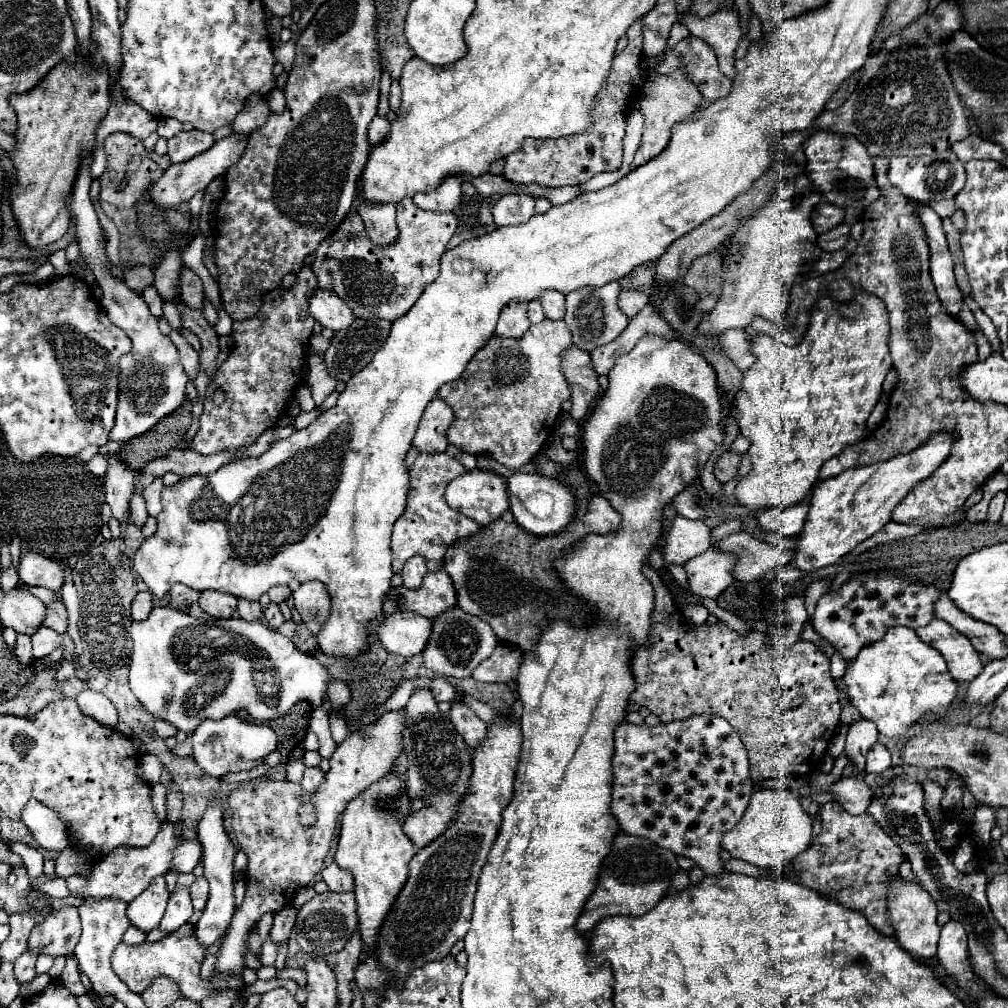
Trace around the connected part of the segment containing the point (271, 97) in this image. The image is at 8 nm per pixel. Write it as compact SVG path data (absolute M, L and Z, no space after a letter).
M275 87L267 96L270 110L275 113L283 111L286 105L284 92Z

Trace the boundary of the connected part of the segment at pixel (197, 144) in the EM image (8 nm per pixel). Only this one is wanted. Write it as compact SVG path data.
M191 129L191 131L181 131L179 135L171 137L167 141L167 155L171 159L171 163L183 163L189 161L191 157L207 151L211 145L215 143L211 133L199 131L199 129Z

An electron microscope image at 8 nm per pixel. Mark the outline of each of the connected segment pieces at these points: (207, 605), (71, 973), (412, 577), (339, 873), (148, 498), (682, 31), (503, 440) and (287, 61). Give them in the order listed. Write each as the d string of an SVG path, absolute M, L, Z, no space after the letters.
M201 591L199 597L199 605L205 613L209 613L211 617L233 617L235 609L237 609L237 597L231 597L229 593L215 593L215 591Z
M73 955L67 957L67 965L59 977L59 981L63 985L67 985L67 989L75 995L81 995L81 993L87 993L87 989L81 985L81 979L79 979L79 963L75 961Z
M419 555L407 559L403 565L403 571L401 571L403 585L407 585L409 589L417 589L421 585L421 579L425 573L427 573L427 563Z
M329 863L323 873L323 881L329 885L331 891L343 893L343 891L353 891L353 875L347 869L339 869L337 863Z
M155 477L153 483L143 489L143 499L145 499L145 503L147 503L147 511L149 511L153 517L161 511L161 489L163 489L161 477Z
M675 23L673 27L671 27L671 35L669 35L669 43L667 43L667 49L671 49L677 41L681 41L681 39L685 39L689 35L689 31L687 31L687 27L683 27L681 23Z
M543 319L519 339L493 335L469 361L461 379L443 385L437 393L455 413L447 441L471 455L487 453L509 469L527 465L553 435L561 403L571 397L561 371L563 353L569 347L571 333L565 321Z
M291 39L291 41L287 41L287 43L277 43L275 47L273 47L273 55L275 55L275 59L289 71L291 69L291 59L295 57L295 41Z

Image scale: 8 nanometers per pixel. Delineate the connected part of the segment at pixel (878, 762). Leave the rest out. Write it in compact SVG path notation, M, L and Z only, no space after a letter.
M877 741L877 743L869 749L869 753L867 753L867 769L865 769L865 771L867 771L869 775L881 775L881 773L885 773L889 767L891 767L891 757L889 757L885 745Z

